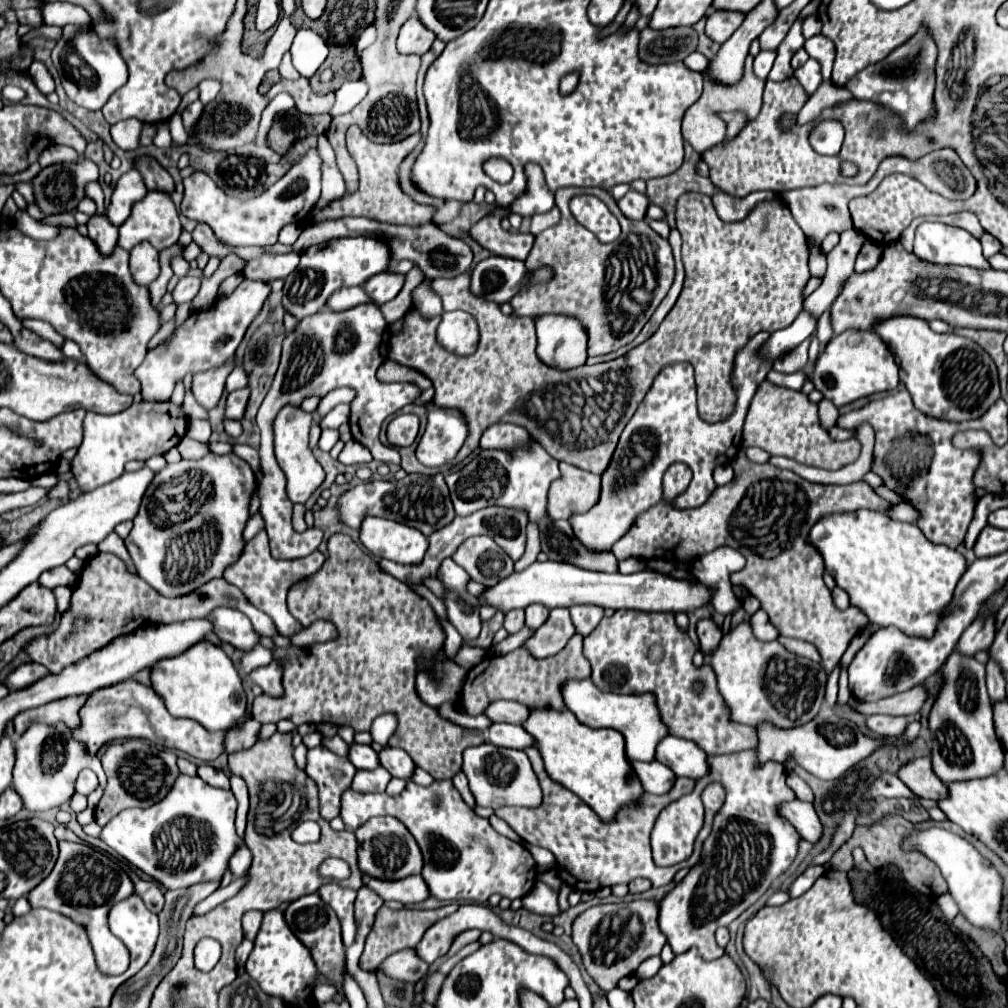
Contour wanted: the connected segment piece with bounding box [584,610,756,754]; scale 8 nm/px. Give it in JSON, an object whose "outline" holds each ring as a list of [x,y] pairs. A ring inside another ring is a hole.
{"outline":[[[616,610],[614,616],[602,618],[596,630],[584,638],[584,656],[592,664],[592,682],[604,690],[604,692],[616,692],[616,694],[654,694],[656,704],[660,710],[660,718],[668,728],[668,734],[692,740],[698,748],[702,748],[706,754],[730,754],[740,750],[750,750],[756,746],[756,734],[752,726],[740,726],[734,722],[728,722],[728,710],[724,710],[724,702],[720,702],[720,696],[716,694],[716,676],[712,674],[712,668],[704,664],[702,668],[696,668],[692,664],[696,646],[688,638],[684,630],[680,630],[674,622],[672,612],[636,612],[636,610]],[[694,682],[702,682],[702,690],[694,692]]]}

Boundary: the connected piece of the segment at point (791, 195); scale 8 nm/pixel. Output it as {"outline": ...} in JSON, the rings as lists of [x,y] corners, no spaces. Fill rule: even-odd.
{"outline":[[[822,184],[814,188],[800,188],[800,190],[780,194],[780,200],[788,204],[788,208],[792,210],[792,216],[798,220],[800,228],[804,230],[806,238],[810,238],[812,244],[814,242],[822,244],[822,240],[830,232],[842,234],[852,228],[852,220],[848,212],[848,202],[852,198],[856,198],[856,186],[846,186],[846,184]]]}

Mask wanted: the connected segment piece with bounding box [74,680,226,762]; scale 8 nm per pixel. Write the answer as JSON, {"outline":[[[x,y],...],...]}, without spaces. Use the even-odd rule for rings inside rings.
{"outline":[[[124,680],[108,690],[96,690],[90,694],[88,702],[80,710],[82,728],[74,730],[74,734],[88,744],[92,754],[98,752],[106,742],[116,738],[142,738],[154,744],[182,750],[198,760],[210,762],[216,760],[224,752],[224,738],[226,732],[208,732],[202,724],[188,718],[174,718],[164,708],[164,702],[156,698],[156,692],[150,686],[142,686],[136,680]]]}

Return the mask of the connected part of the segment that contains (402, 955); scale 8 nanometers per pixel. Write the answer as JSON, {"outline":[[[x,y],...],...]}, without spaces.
{"outline":[[[400,950],[392,956],[388,956],[376,972],[382,972],[390,976],[392,980],[404,982],[404,984],[416,984],[430,976],[430,968],[424,960],[416,958],[414,950]]]}

